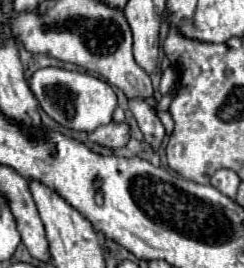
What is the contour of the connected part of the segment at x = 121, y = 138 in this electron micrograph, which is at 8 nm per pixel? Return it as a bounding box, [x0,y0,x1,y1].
[89,122,131,150]

